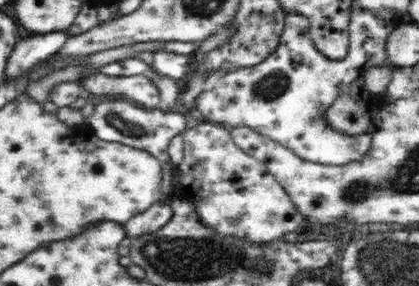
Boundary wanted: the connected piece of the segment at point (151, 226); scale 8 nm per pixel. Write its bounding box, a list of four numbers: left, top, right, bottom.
[122,198,174,239]

